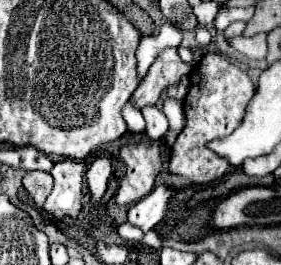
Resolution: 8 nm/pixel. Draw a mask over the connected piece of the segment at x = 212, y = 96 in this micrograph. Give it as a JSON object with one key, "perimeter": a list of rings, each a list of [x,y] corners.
{"perimeter":[[[205,53],[199,65],[191,71],[191,89],[185,97],[185,129],[179,133],[171,151],[169,171],[189,179],[193,185],[207,185],[223,177],[229,169],[229,161],[207,149],[207,143],[231,135],[245,117],[245,107],[255,93],[255,87],[245,69],[227,61],[223,55]]]}

